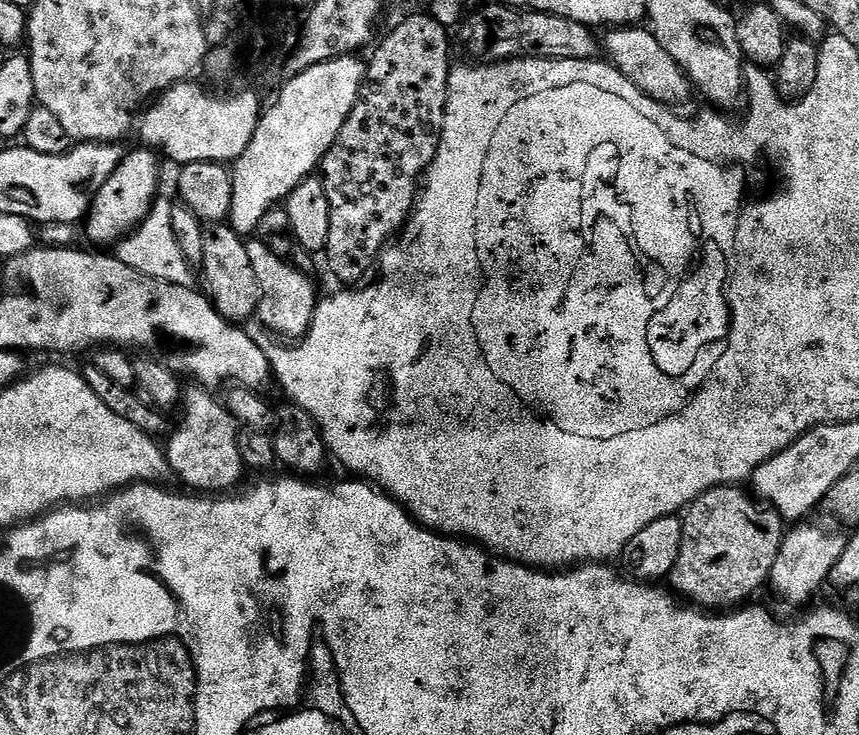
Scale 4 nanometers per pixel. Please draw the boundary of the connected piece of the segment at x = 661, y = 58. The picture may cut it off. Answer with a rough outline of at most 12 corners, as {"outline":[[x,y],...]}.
{"outline":[[644,26],[602,36],[607,63],[644,96],[676,106],[684,72]]}

